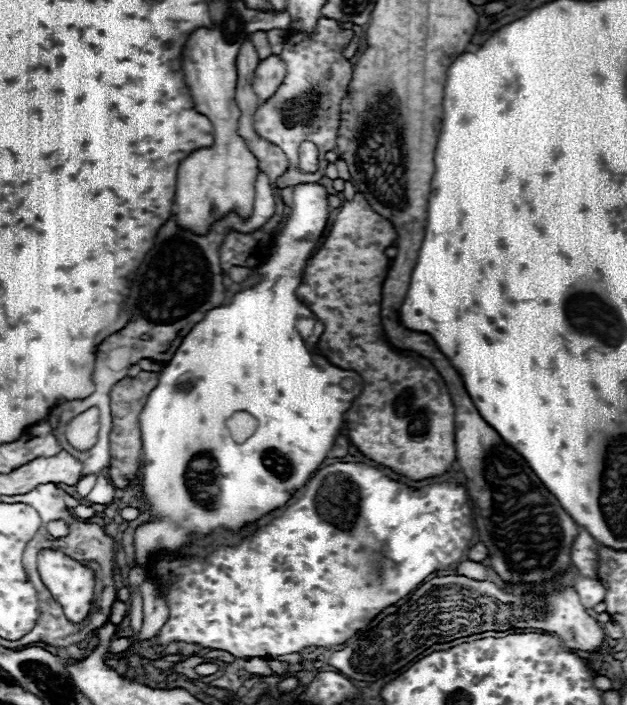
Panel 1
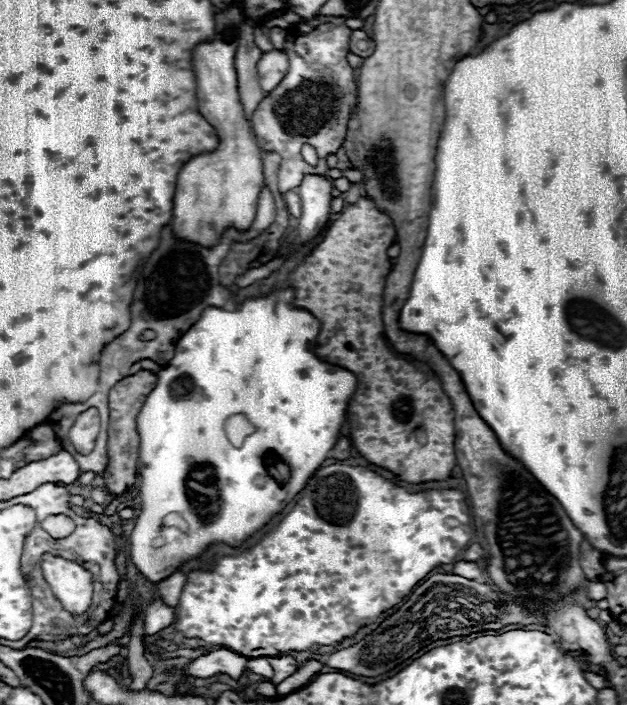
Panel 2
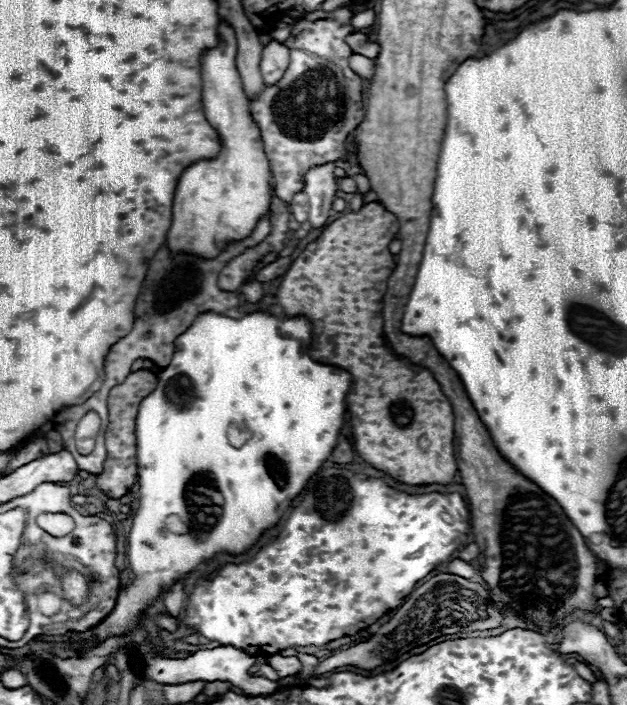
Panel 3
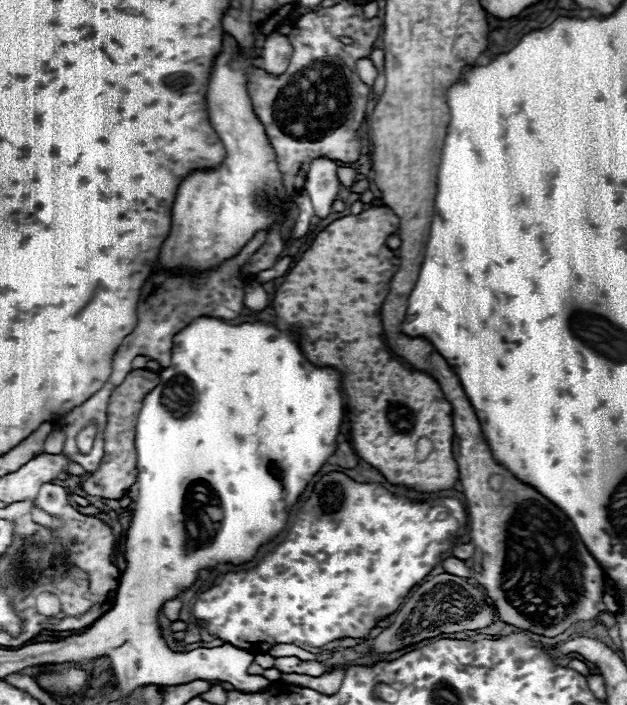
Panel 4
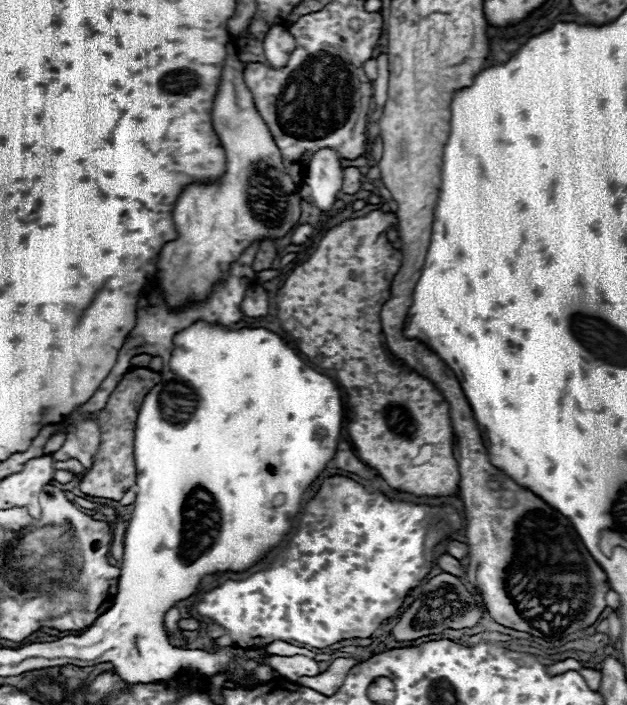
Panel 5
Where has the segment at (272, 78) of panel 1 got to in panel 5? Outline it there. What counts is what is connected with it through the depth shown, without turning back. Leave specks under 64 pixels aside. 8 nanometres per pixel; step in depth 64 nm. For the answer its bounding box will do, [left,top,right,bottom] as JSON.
[264,26,296,68]

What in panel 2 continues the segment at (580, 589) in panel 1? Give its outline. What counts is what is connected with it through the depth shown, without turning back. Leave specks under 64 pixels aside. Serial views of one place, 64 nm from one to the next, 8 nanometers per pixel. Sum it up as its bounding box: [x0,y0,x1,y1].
[586,582,606,602]

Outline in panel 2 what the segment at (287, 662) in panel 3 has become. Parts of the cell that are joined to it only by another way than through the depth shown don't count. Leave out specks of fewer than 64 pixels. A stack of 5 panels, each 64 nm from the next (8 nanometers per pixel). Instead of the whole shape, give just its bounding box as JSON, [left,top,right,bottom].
[268,656,298,684]

